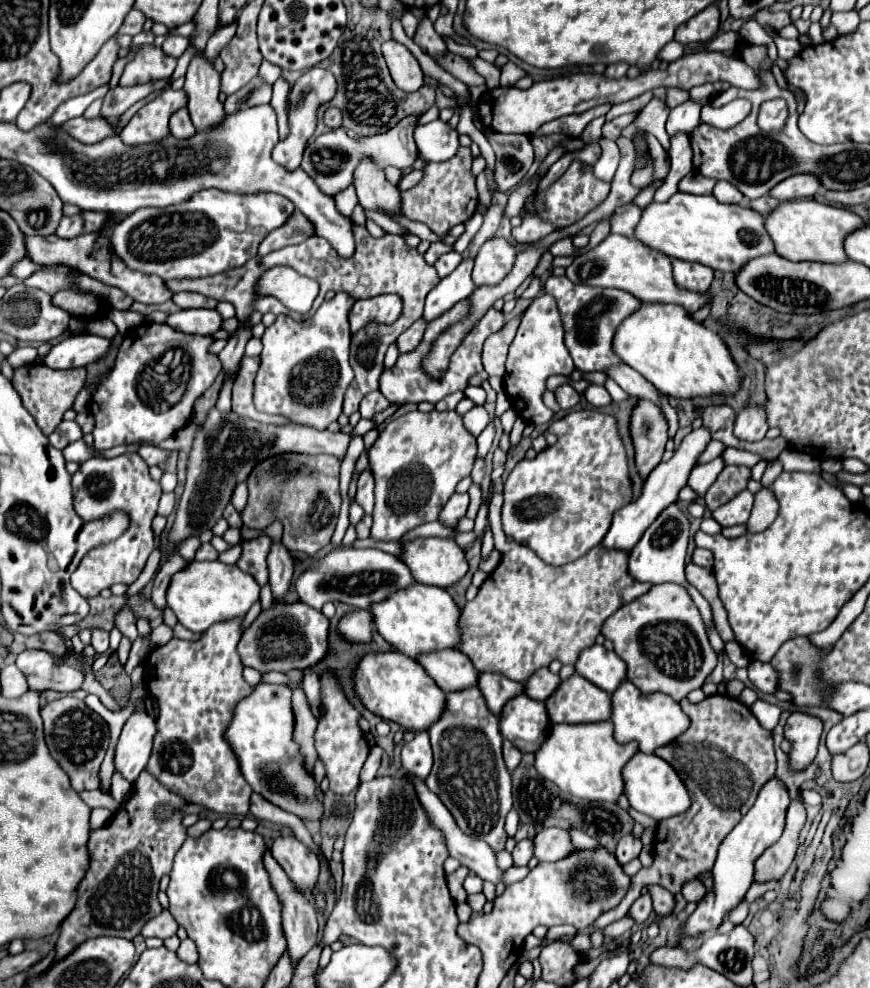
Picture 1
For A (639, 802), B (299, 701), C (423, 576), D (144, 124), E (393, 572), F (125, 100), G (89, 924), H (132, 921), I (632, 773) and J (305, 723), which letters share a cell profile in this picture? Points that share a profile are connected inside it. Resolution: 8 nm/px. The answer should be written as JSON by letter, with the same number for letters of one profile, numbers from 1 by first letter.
{"A":1,"B":2,"C":3,"D":4,"E":5,"F":6,"G":7,"H":7,"I":1,"J":2}

